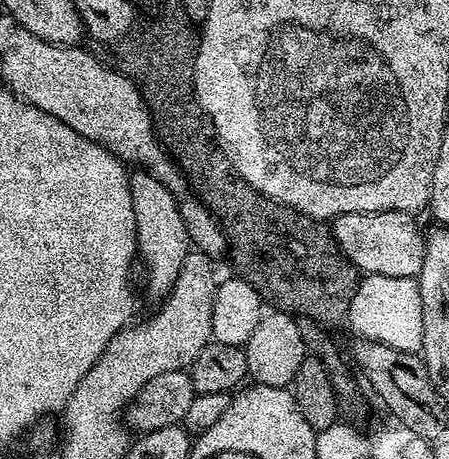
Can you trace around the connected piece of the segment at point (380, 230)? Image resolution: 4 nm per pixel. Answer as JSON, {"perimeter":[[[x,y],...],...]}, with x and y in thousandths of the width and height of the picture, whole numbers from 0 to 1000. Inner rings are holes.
{"perimeter":[[[911,462],[764,464],[742,475],[739,505],[748,529],[762,540],[762,553],[768,558],[780,551],[800,577],[813,577],[822,597],[929,606],[944,573],[949,521],[942,501],[931,501],[931,490],[920,477]]]}

